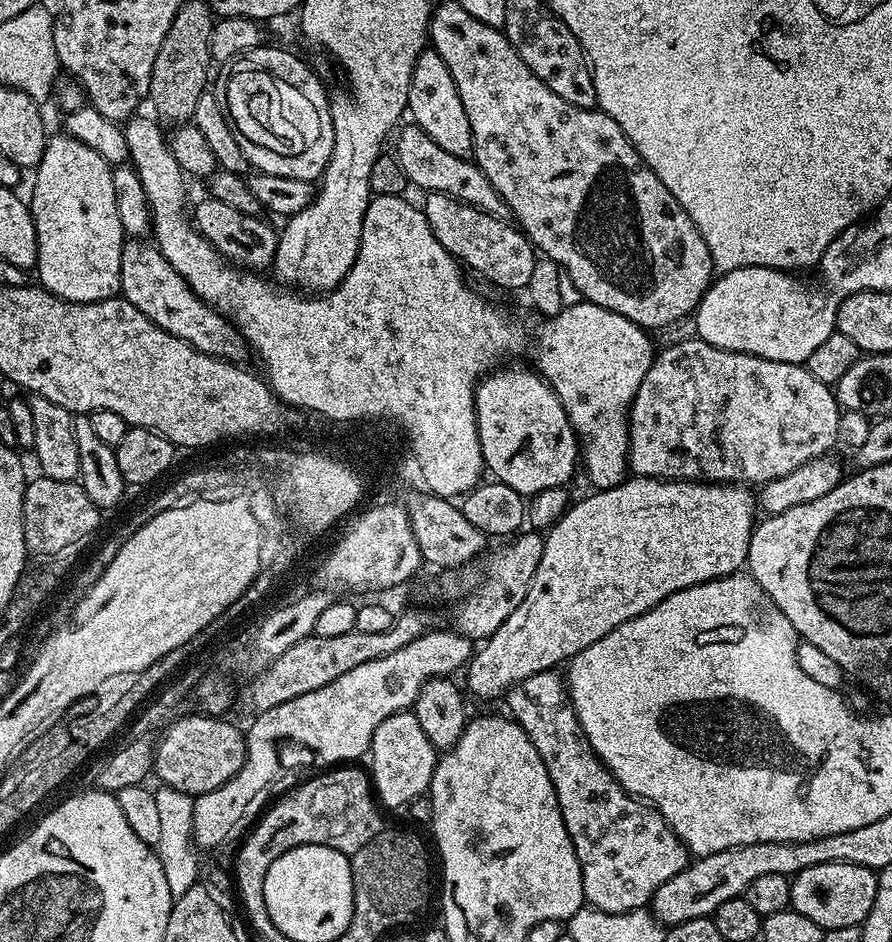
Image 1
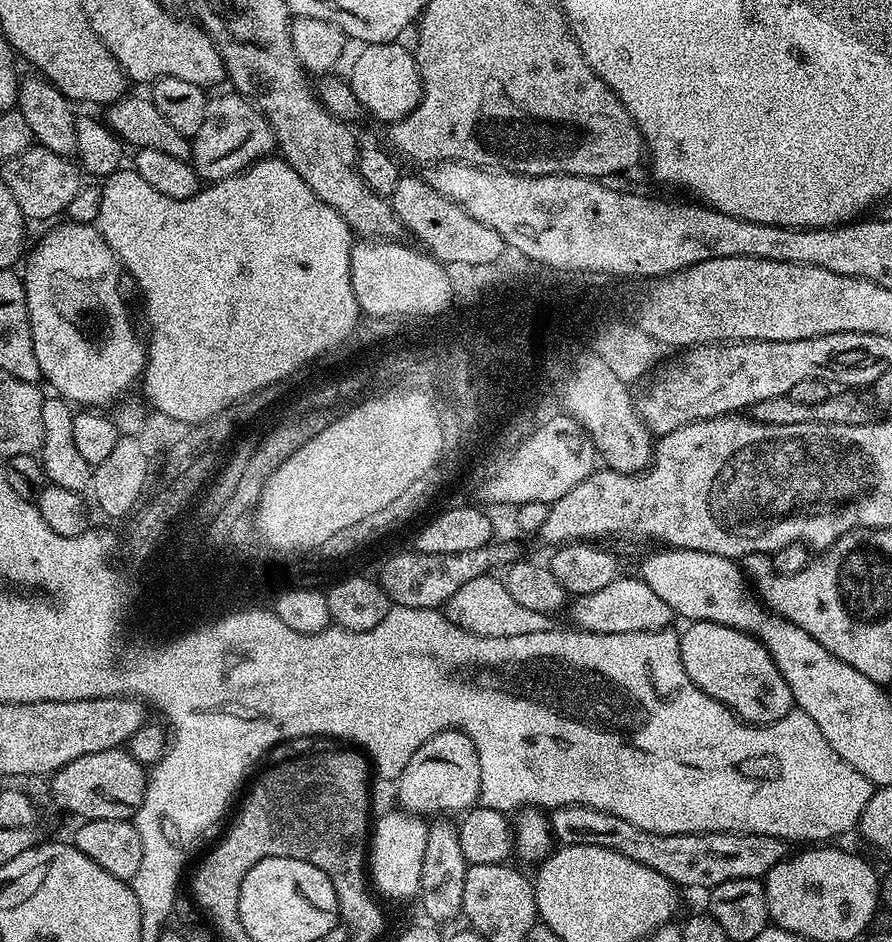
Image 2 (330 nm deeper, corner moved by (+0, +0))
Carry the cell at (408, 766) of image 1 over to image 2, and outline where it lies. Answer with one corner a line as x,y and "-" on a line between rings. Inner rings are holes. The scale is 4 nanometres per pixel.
403,810
388,812
380,821
375,821
370,832
370,880
375,891
381,897
389,896
392,900
415,901
420,894
422,882
422,857
426,855
426,842
428,841
428,824
421,817

